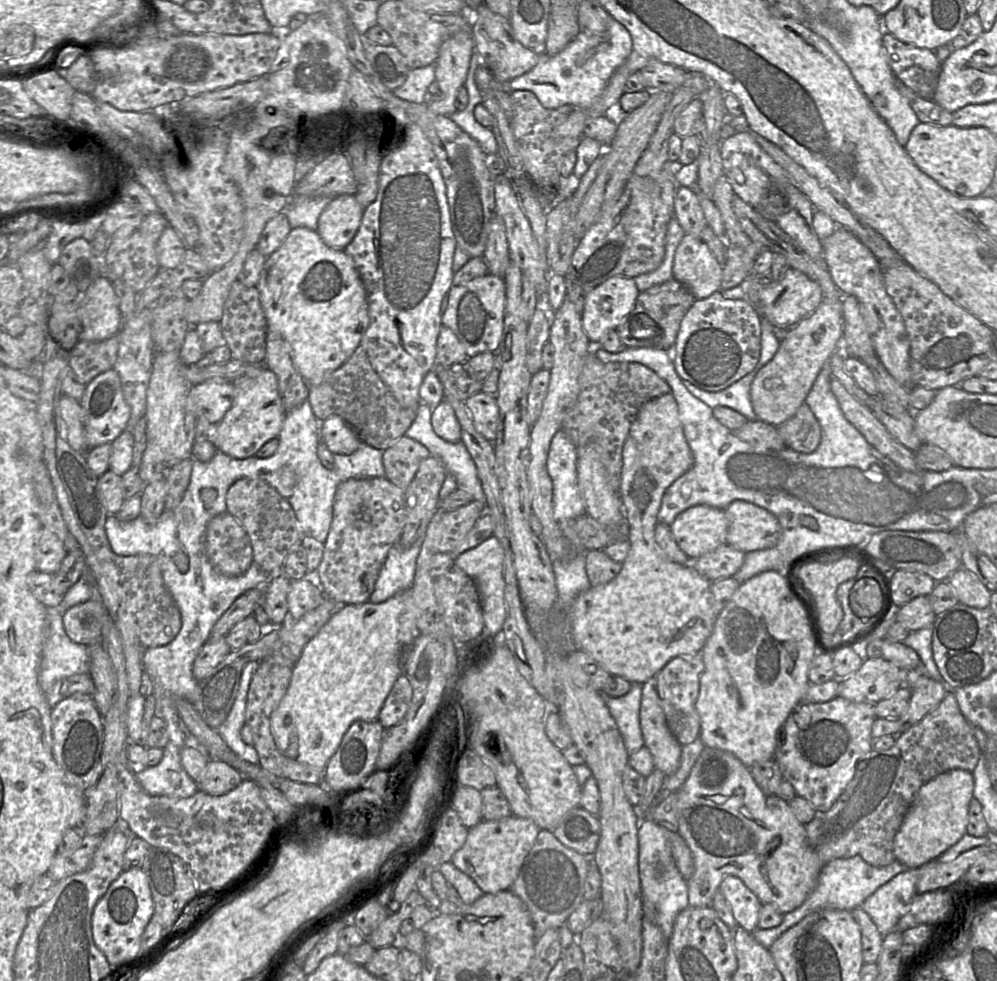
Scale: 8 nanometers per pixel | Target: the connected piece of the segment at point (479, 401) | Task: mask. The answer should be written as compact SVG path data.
M480 391L467 398L464 404L477 432L494 442L499 419L496 395Z

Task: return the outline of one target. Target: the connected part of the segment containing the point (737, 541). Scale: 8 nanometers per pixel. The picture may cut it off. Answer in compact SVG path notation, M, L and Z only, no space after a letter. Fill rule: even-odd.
M734 500L724 511L728 520L726 544L744 553L777 544L782 527L770 511L744 500Z

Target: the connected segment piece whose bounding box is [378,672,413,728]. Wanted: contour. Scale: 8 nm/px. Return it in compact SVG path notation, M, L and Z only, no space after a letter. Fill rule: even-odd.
M403 672L396 679L380 710L378 721L384 728L397 724L405 717L412 695L411 684Z

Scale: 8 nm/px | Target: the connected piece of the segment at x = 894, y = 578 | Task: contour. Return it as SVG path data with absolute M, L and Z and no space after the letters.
M898 570L889 577L889 589L895 608L900 608L919 596L930 596L937 582L930 576Z

